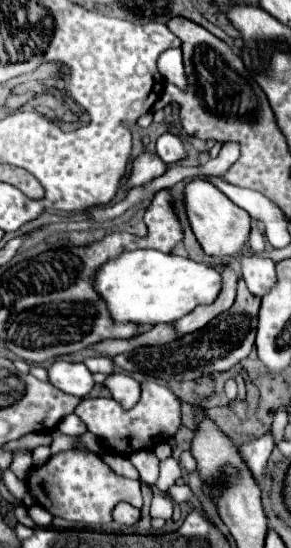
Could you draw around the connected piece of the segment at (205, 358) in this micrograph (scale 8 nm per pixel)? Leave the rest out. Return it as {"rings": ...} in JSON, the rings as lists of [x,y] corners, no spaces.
{"rings":[[[242,278],[238,280],[238,296],[230,310],[214,318],[206,328],[186,334],[180,340],[174,340],[164,346],[144,346],[136,348],[134,352],[114,356],[114,362],[126,370],[126,372],[142,372],[156,376],[166,382],[182,382],[182,380],[198,380],[204,374],[216,374],[232,368],[240,360],[244,360],[252,348],[256,338],[256,326],[258,326],[258,310],[260,310],[260,298],[250,294]]]}

